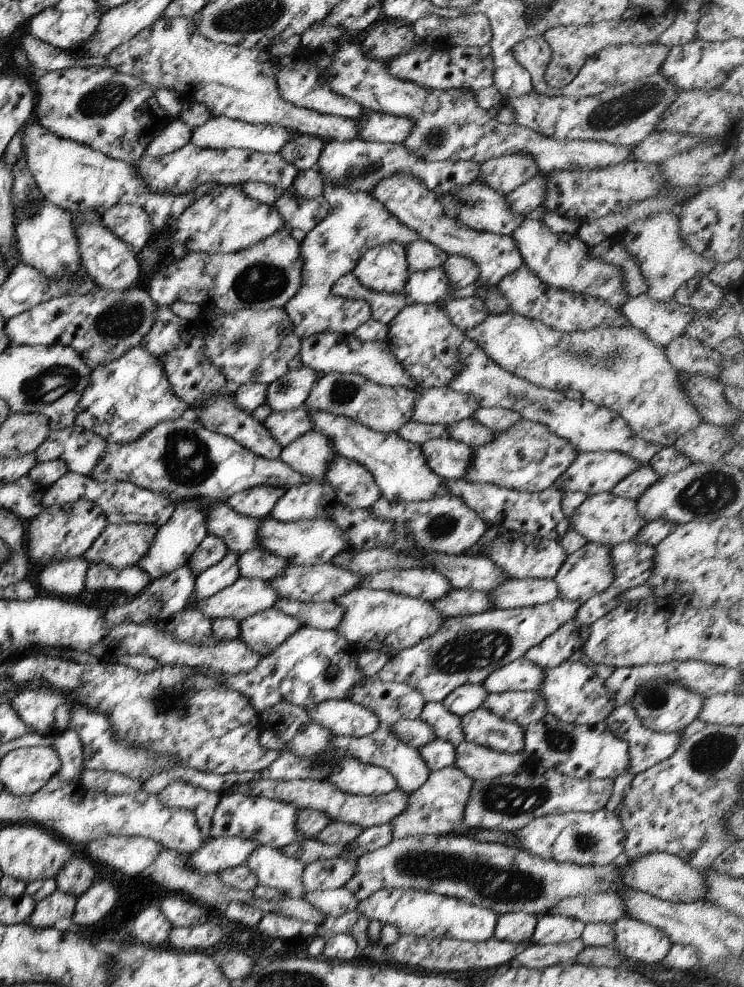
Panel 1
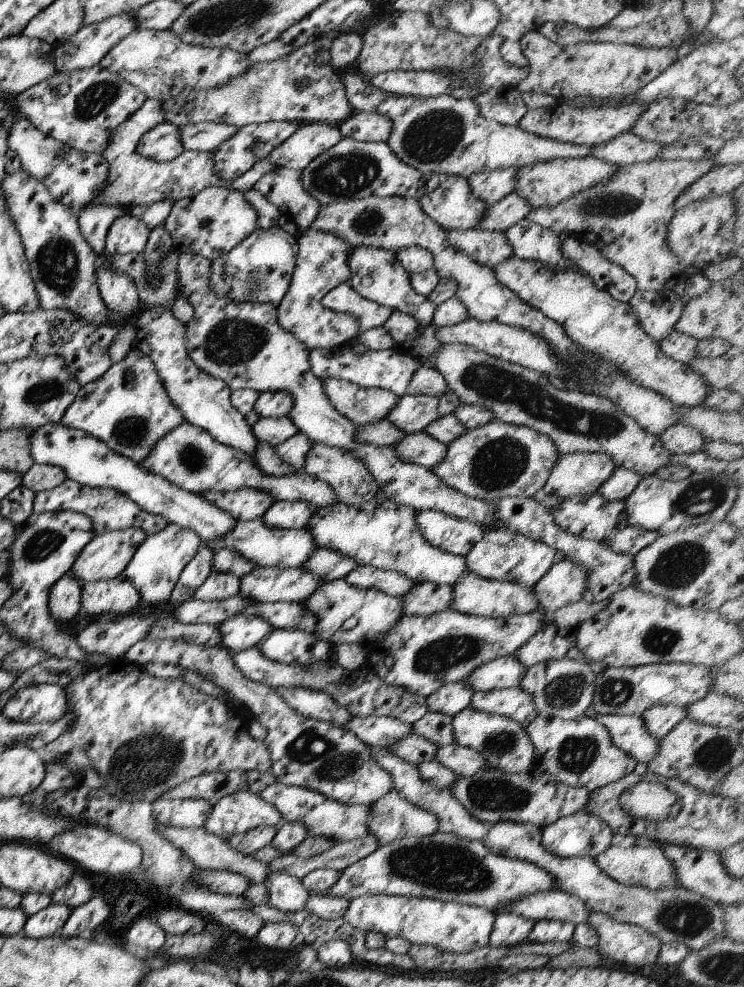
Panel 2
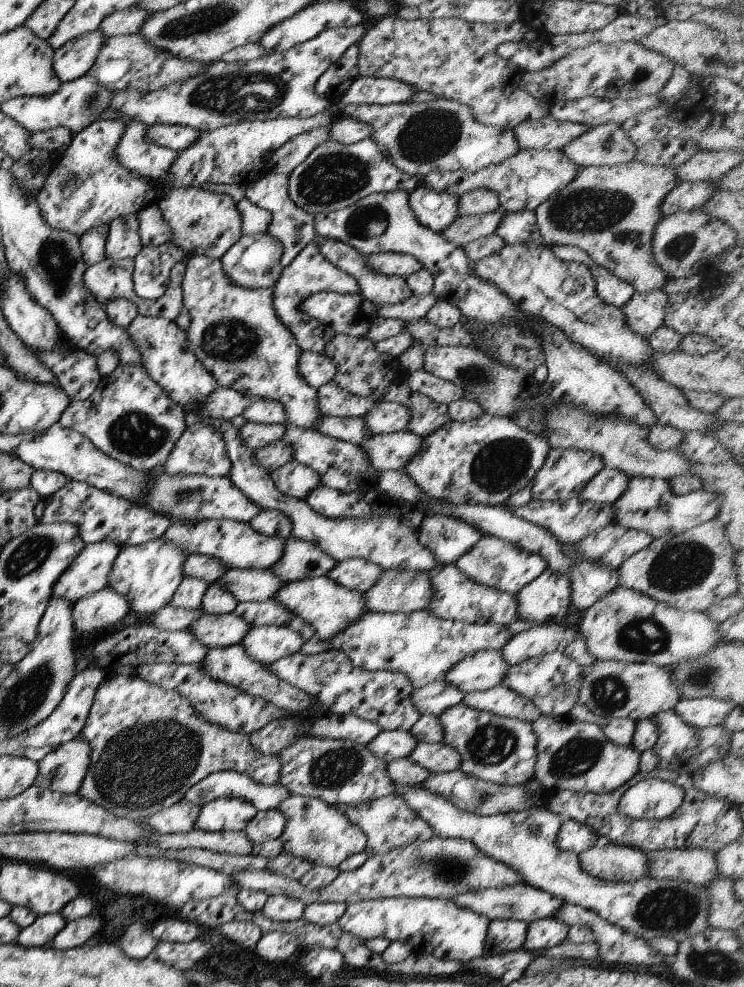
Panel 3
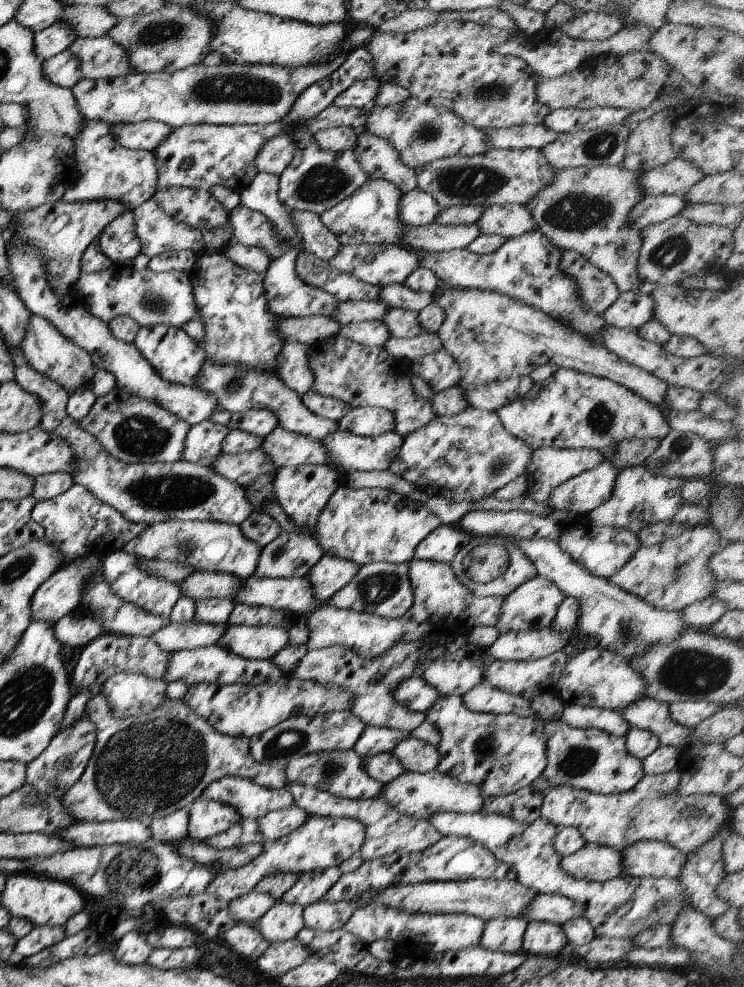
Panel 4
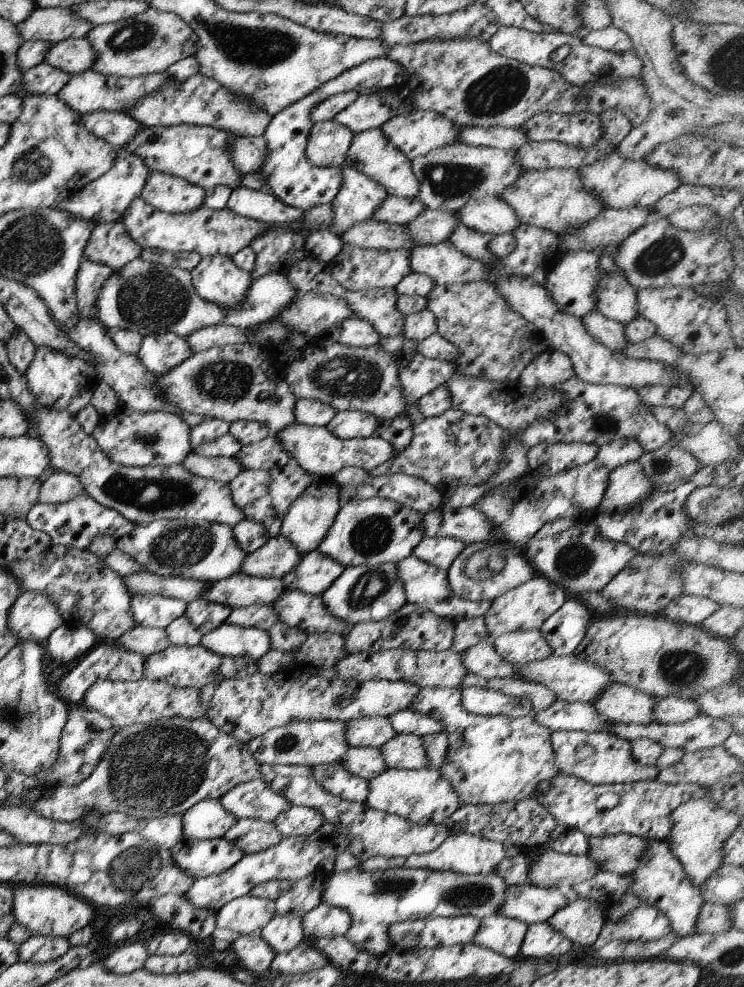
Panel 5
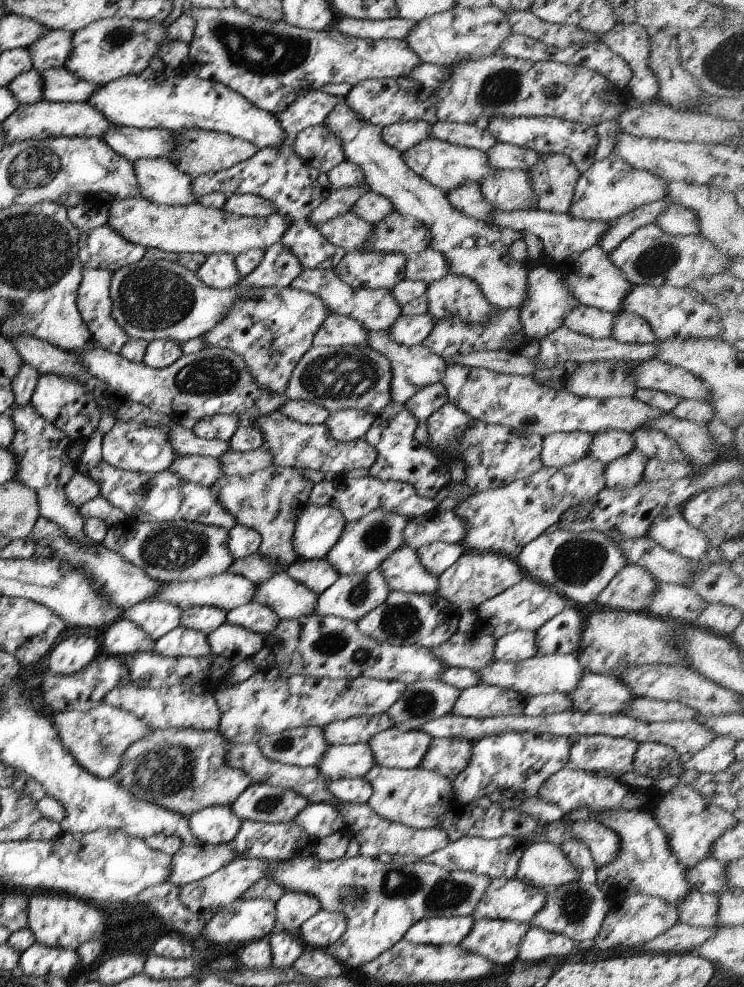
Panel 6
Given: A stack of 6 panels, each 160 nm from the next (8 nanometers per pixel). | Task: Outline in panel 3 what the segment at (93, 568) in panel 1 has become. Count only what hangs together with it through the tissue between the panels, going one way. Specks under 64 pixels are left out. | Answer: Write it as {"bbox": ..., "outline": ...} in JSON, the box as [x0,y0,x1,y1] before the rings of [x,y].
{"bbox":[72,585,130,634],"outline":[[[108,585],[98,592],[83,596],[72,606],[73,631],[79,634],[89,634],[101,628],[106,630],[130,612],[125,598],[116,594]]]}

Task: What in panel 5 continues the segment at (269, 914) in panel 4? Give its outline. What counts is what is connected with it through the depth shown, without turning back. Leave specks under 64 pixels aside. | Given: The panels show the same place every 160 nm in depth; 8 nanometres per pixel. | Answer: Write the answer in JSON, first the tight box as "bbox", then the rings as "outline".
{"bbox":[258,914,303,954],"outline":[[[274,914],[258,935],[274,950],[275,954],[289,952],[303,939],[302,919]]]}

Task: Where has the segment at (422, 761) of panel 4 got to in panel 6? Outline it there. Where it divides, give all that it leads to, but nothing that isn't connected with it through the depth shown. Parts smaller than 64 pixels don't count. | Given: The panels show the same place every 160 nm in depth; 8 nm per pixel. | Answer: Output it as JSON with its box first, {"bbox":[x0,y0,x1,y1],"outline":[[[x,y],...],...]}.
{"bbox":[367,726,432,769],"outline":[[[391,726],[371,735],[367,744],[375,765],[412,769],[419,766],[432,738],[421,729],[402,732]]]}

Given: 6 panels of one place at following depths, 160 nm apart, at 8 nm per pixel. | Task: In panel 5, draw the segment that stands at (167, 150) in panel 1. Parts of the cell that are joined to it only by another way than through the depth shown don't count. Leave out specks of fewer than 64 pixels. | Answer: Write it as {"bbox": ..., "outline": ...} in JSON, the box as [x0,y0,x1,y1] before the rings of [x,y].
{"bbox":[57,148,148,224],"outline":[[[116,148],[114,163],[108,171],[67,198],[61,199],[57,207],[75,218],[93,224],[117,221],[129,203],[140,196],[148,172],[148,168],[137,155],[125,152],[122,148]]]}

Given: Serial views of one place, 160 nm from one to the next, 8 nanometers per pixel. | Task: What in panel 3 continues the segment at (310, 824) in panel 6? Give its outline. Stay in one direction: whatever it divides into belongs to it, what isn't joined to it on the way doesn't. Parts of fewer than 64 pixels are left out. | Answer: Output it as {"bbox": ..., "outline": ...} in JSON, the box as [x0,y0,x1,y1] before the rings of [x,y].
{"bbox":[243,809,285,846],"outline":[[[277,809],[257,811],[243,830],[247,840],[253,846],[259,846],[267,841],[276,840],[285,827],[285,818]]]}

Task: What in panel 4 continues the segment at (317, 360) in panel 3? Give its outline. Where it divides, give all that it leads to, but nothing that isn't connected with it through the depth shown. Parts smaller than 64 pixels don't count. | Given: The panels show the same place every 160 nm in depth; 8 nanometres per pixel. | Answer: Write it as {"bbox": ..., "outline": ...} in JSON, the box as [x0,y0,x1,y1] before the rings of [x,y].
{"bbox":[277,341,313,395],"outline":[[[285,341],[281,352],[277,352],[277,377],[297,395],[312,388],[313,370],[309,370],[310,347],[294,341]]]}

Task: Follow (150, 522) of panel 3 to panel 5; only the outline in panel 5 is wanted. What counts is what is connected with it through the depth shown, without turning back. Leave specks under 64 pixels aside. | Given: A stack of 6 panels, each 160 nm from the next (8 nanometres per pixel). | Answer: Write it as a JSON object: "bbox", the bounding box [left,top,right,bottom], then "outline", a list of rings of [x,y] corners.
{"bbox":[24,494,133,550],"outline":[[[85,494],[73,496],[63,504],[35,503],[24,517],[29,525],[36,531],[44,532],[50,538],[50,545],[85,550],[91,541],[98,535],[110,536],[119,540],[121,536],[129,534],[133,528],[132,522],[125,520],[121,514],[110,508],[103,508],[92,498]]]}

